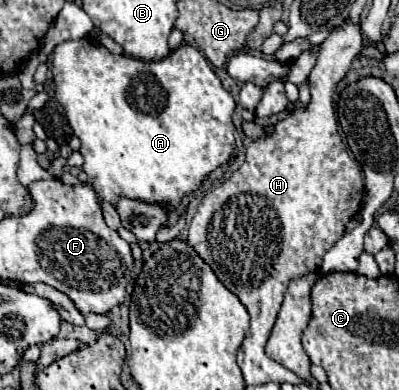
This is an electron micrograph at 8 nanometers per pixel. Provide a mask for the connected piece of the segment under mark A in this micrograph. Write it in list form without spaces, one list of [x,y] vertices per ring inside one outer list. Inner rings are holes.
[[[87,35],[83,39],[65,41],[65,43],[57,45],[53,49],[51,65],[53,65],[51,71],[53,71],[53,81],[55,81],[55,97],[63,105],[73,133],[81,139],[81,155],[85,159],[83,171],[89,175],[89,183],[95,187],[95,191],[111,205],[115,205],[119,197],[131,197],[131,199],[141,199],[141,201],[149,201],[149,203],[165,203],[169,207],[175,207],[181,201],[181,197],[185,197],[187,193],[191,193],[199,187],[199,183],[203,181],[203,177],[207,173],[211,173],[213,169],[223,165],[235,149],[235,125],[233,125],[235,101],[233,101],[231,93],[223,89],[219,77],[213,73],[205,55],[197,47],[183,43],[177,49],[173,49],[165,59],[143,61],[143,59],[135,59],[135,57],[127,57],[127,55],[113,55],[107,51],[107,47],[103,47],[101,43],[95,43],[93,37]]]

